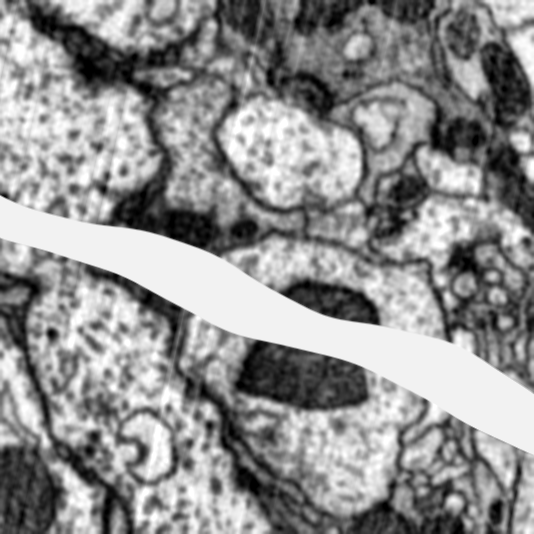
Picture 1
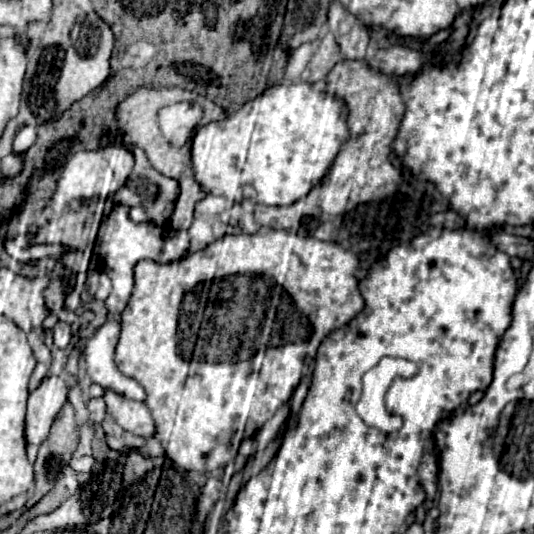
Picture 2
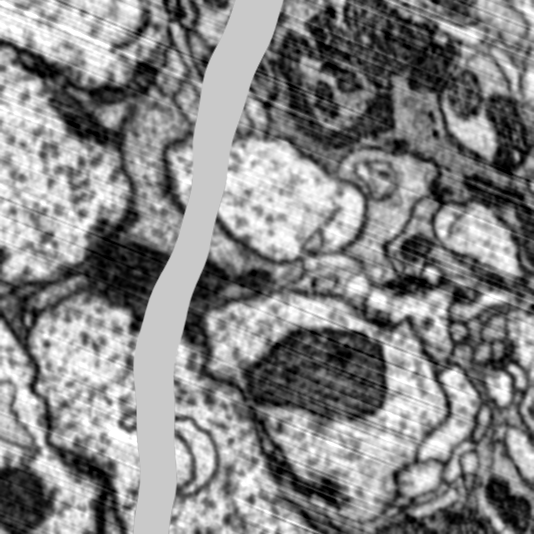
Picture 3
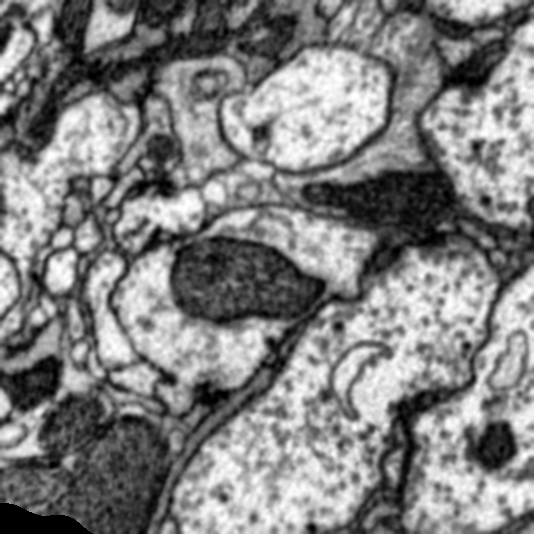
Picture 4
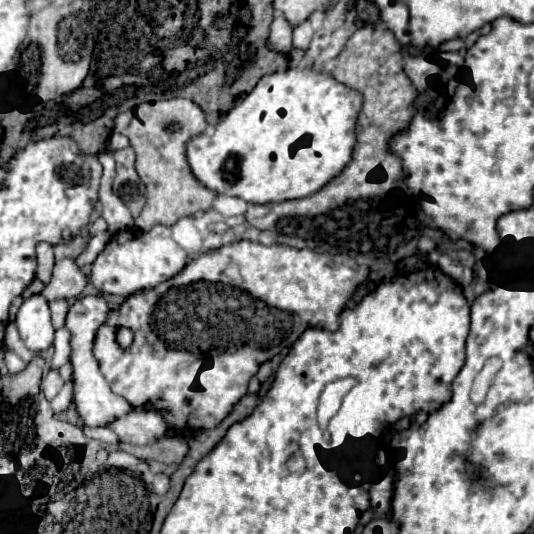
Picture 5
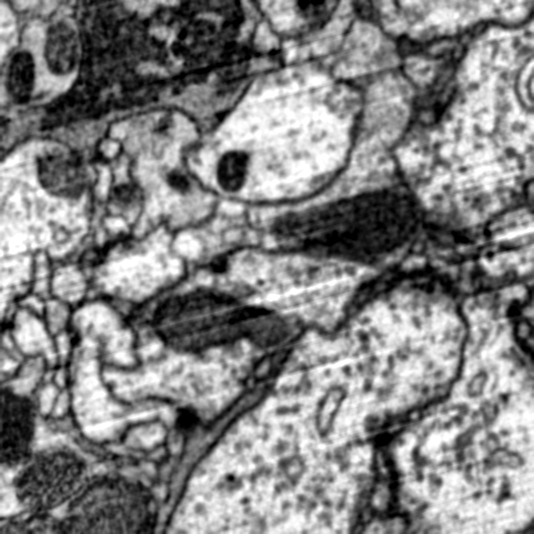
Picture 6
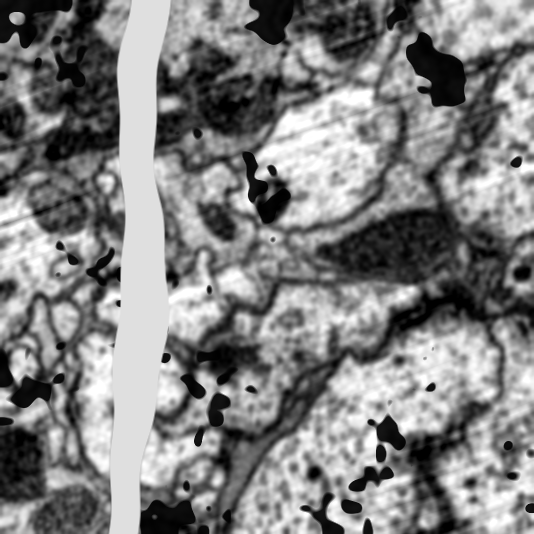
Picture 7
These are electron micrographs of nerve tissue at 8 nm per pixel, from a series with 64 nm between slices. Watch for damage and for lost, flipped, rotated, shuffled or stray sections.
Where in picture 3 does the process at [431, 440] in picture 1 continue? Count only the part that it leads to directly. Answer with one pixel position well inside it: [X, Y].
[417, 479]

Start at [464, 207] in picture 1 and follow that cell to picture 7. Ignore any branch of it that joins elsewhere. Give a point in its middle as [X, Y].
[188, 308]

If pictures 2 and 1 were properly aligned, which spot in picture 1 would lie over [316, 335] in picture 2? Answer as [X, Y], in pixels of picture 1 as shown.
[222, 389]

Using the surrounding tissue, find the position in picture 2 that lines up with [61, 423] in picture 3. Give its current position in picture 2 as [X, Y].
[477, 362]

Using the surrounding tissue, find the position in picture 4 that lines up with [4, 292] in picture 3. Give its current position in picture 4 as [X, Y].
[533, 242]

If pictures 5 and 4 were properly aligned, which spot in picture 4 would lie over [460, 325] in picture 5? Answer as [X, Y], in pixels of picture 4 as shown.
[485, 303]

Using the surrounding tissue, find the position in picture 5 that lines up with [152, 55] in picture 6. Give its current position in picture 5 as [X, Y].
[160, 49]

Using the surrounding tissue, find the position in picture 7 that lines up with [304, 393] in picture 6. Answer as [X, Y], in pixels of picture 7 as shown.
[339, 420]

